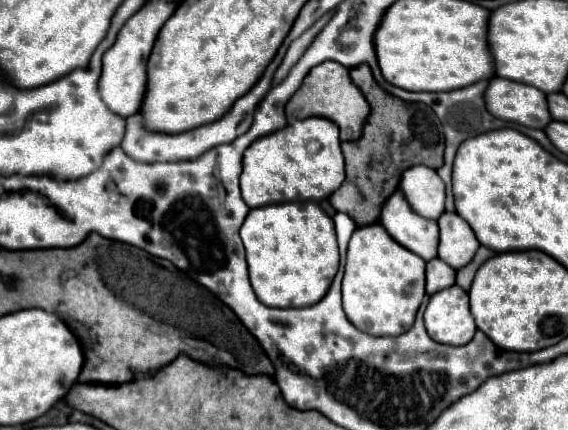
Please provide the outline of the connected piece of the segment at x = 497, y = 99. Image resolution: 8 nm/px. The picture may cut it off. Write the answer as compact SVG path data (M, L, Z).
M494 77L484 93L484 99L488 111L504 121L520 123L532 129L546 129L552 121L546 93L534 89L532 85Z

